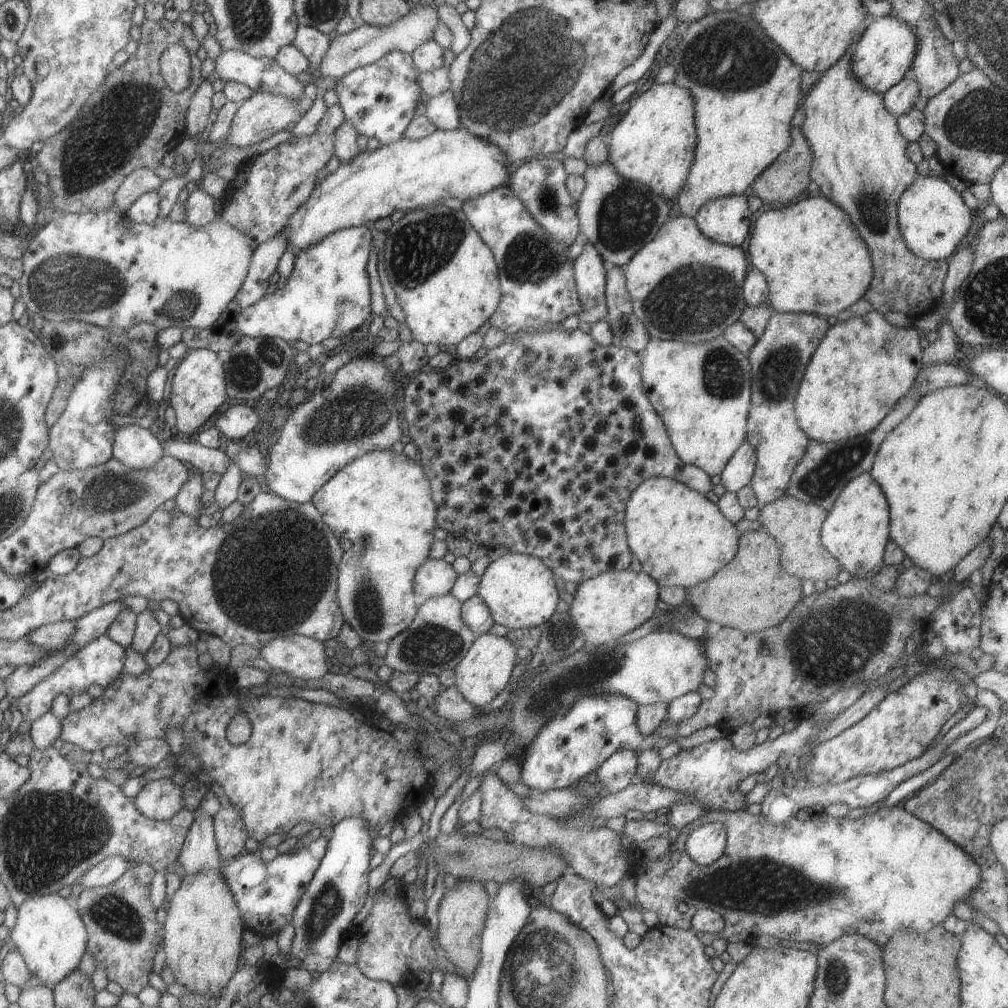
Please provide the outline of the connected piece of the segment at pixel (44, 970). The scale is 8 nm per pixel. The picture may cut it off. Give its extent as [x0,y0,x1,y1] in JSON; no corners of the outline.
[7,893,87,987]

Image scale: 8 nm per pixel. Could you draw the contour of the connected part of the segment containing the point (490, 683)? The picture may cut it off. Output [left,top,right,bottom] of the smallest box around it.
[452,633,518,708]

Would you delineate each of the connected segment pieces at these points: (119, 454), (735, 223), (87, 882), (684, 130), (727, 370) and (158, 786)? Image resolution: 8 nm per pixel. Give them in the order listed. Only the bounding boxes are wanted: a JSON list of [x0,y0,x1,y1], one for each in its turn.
[[112,424,164,470],[693,193,752,247],[75,856,130,890],[607,83,696,200],[640,335,751,476],[132,777,184,821]]

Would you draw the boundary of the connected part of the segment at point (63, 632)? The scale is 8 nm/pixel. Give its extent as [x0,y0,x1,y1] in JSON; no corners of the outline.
[21,621,74,650]

